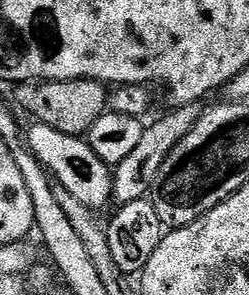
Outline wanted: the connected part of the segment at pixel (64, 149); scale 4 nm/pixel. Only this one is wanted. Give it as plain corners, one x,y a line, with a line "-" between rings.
33,125
27,131
27,144
35,158
55,180
56,186
67,189
75,201
83,201
90,209
110,206
113,197
113,171
91,149
84,138
67,133
59,133
59,129
51,129
51,125

